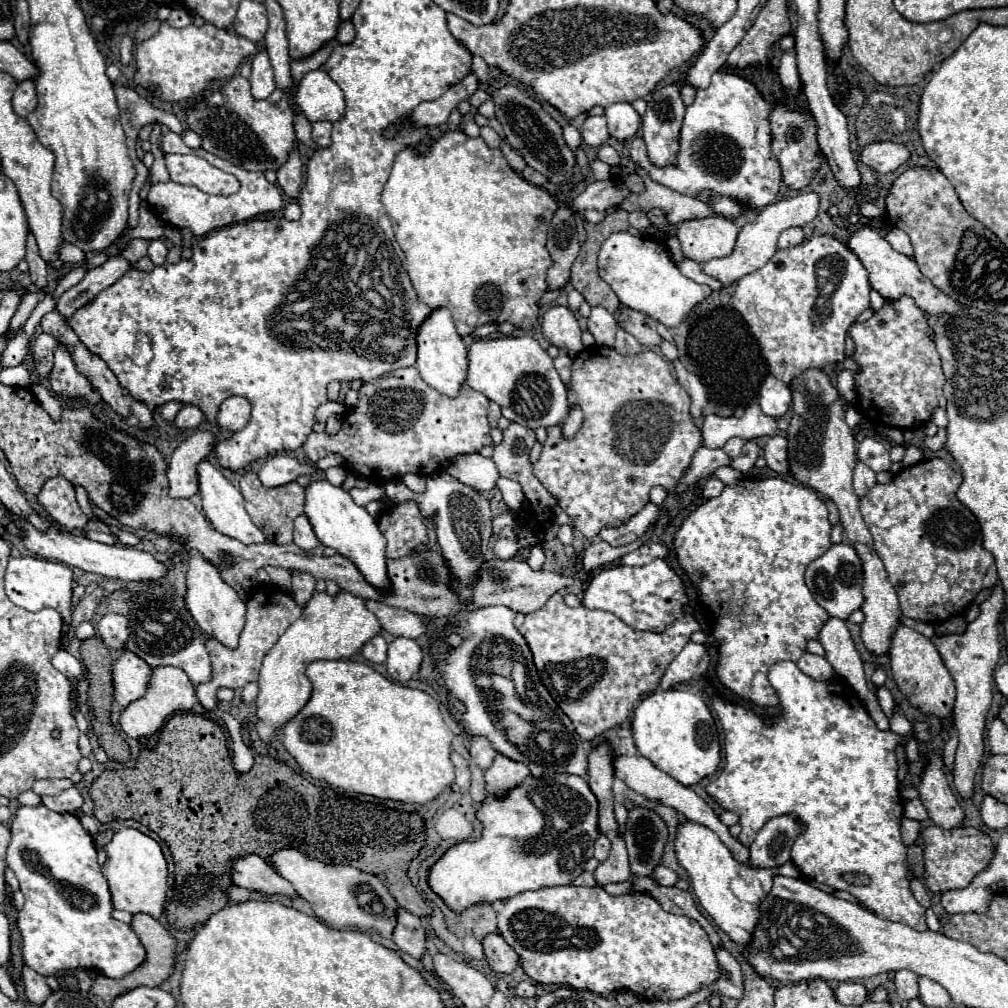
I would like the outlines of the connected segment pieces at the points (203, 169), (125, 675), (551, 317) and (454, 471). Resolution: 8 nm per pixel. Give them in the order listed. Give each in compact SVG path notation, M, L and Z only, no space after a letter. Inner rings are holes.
M165 155L171 181L181 185L195 185L205 193L231 195L239 189L237 177L209 165L197 155Z
M123 651L123 655L113 663L113 687L115 701L127 707L131 701L145 695L151 667L135 653Z
M549 307L541 317L541 331L551 345L567 347L571 357L583 349L579 323L567 307Z
M479 453L453 457L453 461L445 463L445 469L449 475L459 479L461 483L469 485L475 491L489 491L495 487L495 481L499 477L499 471L495 463Z

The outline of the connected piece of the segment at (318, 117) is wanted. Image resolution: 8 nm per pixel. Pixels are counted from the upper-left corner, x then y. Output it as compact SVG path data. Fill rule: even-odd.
M321 69L309 71L297 83L295 101L303 115L313 121L337 121L345 111L343 91L339 85Z

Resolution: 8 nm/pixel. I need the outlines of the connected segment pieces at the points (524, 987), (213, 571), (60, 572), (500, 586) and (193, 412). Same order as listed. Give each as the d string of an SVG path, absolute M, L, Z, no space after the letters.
M519 983L515 989L513 989L513 997L523 997L523 999L531 999L537 995L537 989L533 983Z
M189 551L189 571L187 571L187 597L185 597L187 609L193 615L195 623L205 631L209 637L221 641L229 649L237 649L239 635L245 625L247 607L237 597L237 593L221 579L219 569L205 561L197 551Z
M13 557L5 571L5 593L7 597L27 609L27 611L41 611L43 607L51 607L61 613L65 623L65 633L71 627L71 597L73 597L73 571L69 565L61 561L47 561L43 557Z
M515 559L485 561L479 575L481 575L481 579L475 585L473 605L465 607L465 609L477 609L477 607L487 607L487 605L505 605L519 613L531 613L531 611L541 609L553 593L573 585L573 577L553 573L553 571L543 571L543 569L533 571L525 561L515 561Z
M185 405L185 407L177 413L177 417L175 417L173 423L175 423L179 429L193 429L193 427L197 427L201 421L203 421L201 409L197 409L195 405Z

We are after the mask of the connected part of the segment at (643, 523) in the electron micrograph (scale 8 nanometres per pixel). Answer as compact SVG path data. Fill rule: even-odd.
M647 503L637 515L633 515L627 523L619 525L619 527L603 527L599 537L603 541L607 541L609 545L627 545L631 541L635 541L637 537L641 537L645 533L645 529L655 523L659 519L659 507L653 503Z

